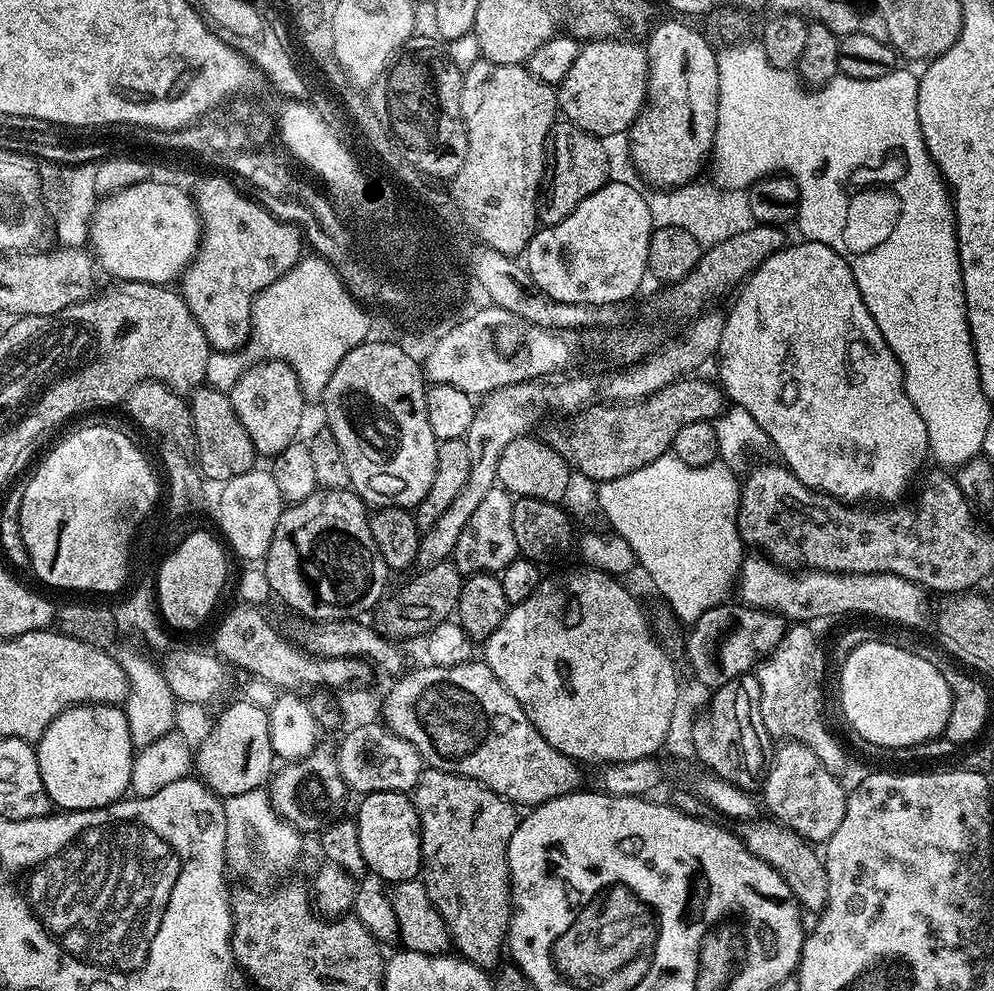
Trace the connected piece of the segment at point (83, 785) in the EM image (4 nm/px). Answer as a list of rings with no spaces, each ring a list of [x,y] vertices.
[[[79,704],[77,708],[67,708],[58,714],[58,718],[54,718],[54,722],[50,722],[50,726],[46,726],[35,750],[42,786],[57,809],[86,812],[93,808],[106,808],[129,791],[134,747],[123,707],[115,704]]]

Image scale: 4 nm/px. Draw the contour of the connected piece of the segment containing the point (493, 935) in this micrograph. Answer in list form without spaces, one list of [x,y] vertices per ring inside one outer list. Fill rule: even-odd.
[[[429,767],[421,772],[410,795],[420,819],[420,859],[426,894],[446,922],[451,947],[474,966],[485,970],[501,967],[500,955],[503,957],[506,952],[508,923],[512,917],[508,843],[518,823],[517,809],[477,780]]]

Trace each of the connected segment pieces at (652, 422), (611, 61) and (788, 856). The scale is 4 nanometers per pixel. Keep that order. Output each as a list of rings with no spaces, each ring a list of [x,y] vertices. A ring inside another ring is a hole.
[[[700,378],[676,380],[642,400],[597,402],[571,417],[569,428],[560,428],[550,437],[553,448],[567,458],[569,465],[588,480],[603,482],[622,478],[642,466],[672,452],[674,437],[690,422],[713,421],[726,408],[724,389],[719,383]]]
[[[591,39],[581,47],[570,74],[556,88],[558,112],[567,123],[599,137],[632,127],[648,99],[648,53],[624,39]]]
[[[756,818],[751,822],[739,825],[740,841],[758,858],[762,858],[762,862],[766,862],[774,870],[778,870],[778,874],[784,879],[786,886],[790,886],[801,909],[808,911],[809,908],[813,914],[823,912],[828,901],[828,879],[821,853],[808,841],[803,840],[797,832],[791,832],[789,828],[785,828],[773,819],[760,819]]]

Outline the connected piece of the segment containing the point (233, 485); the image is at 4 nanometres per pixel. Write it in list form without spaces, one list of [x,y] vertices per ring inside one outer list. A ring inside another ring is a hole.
[[[255,468],[225,481],[218,498],[218,522],[229,549],[248,562],[258,562],[268,555],[269,544],[284,503],[271,471]]]

